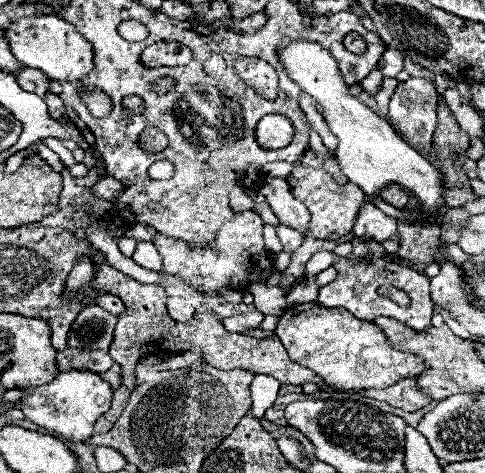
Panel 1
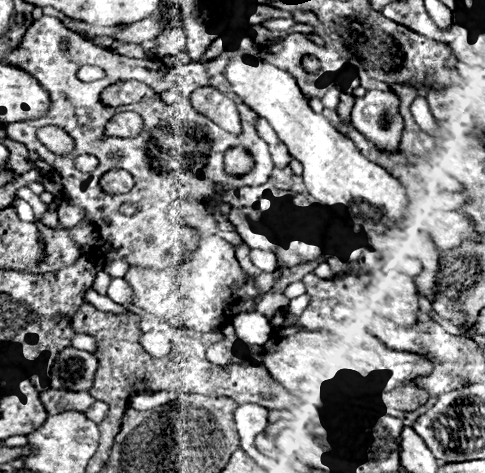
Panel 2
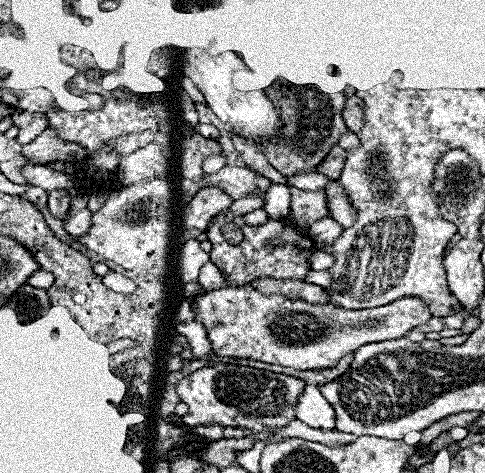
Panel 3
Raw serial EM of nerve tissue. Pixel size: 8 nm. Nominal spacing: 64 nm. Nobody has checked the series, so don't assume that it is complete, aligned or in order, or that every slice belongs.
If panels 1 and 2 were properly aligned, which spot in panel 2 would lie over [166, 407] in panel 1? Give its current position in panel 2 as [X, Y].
[157, 442]

